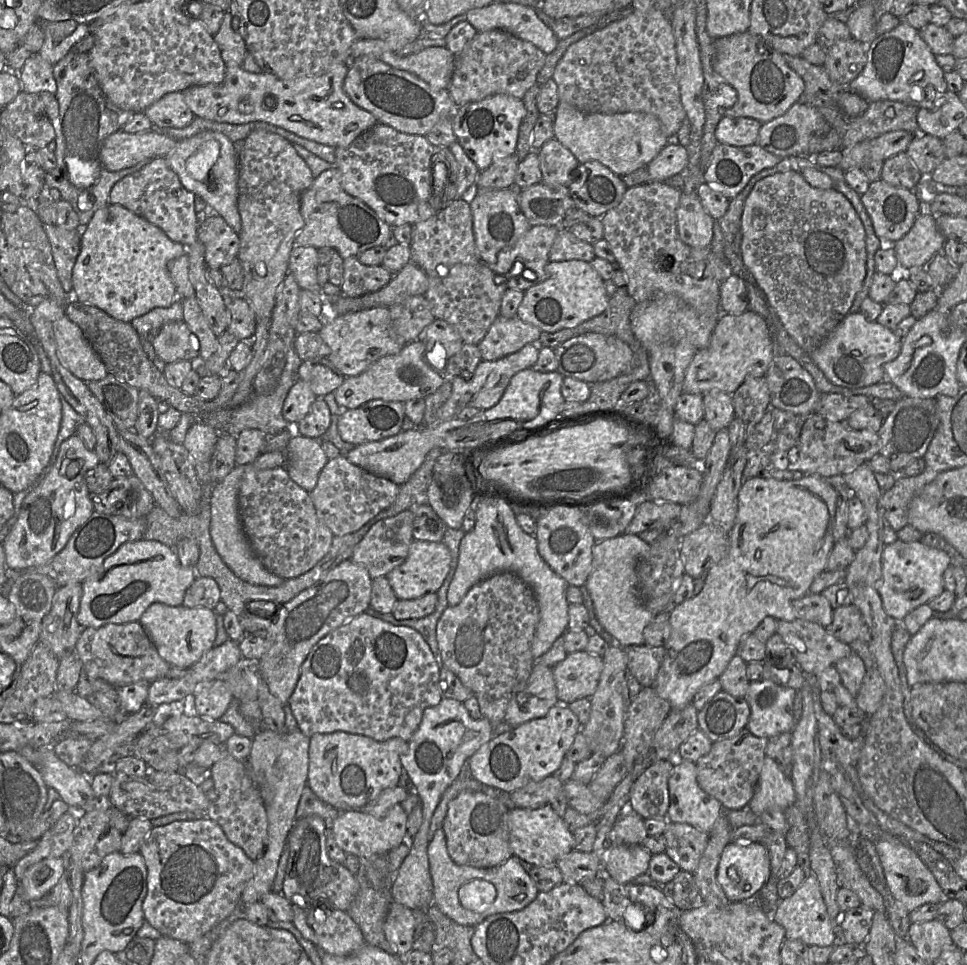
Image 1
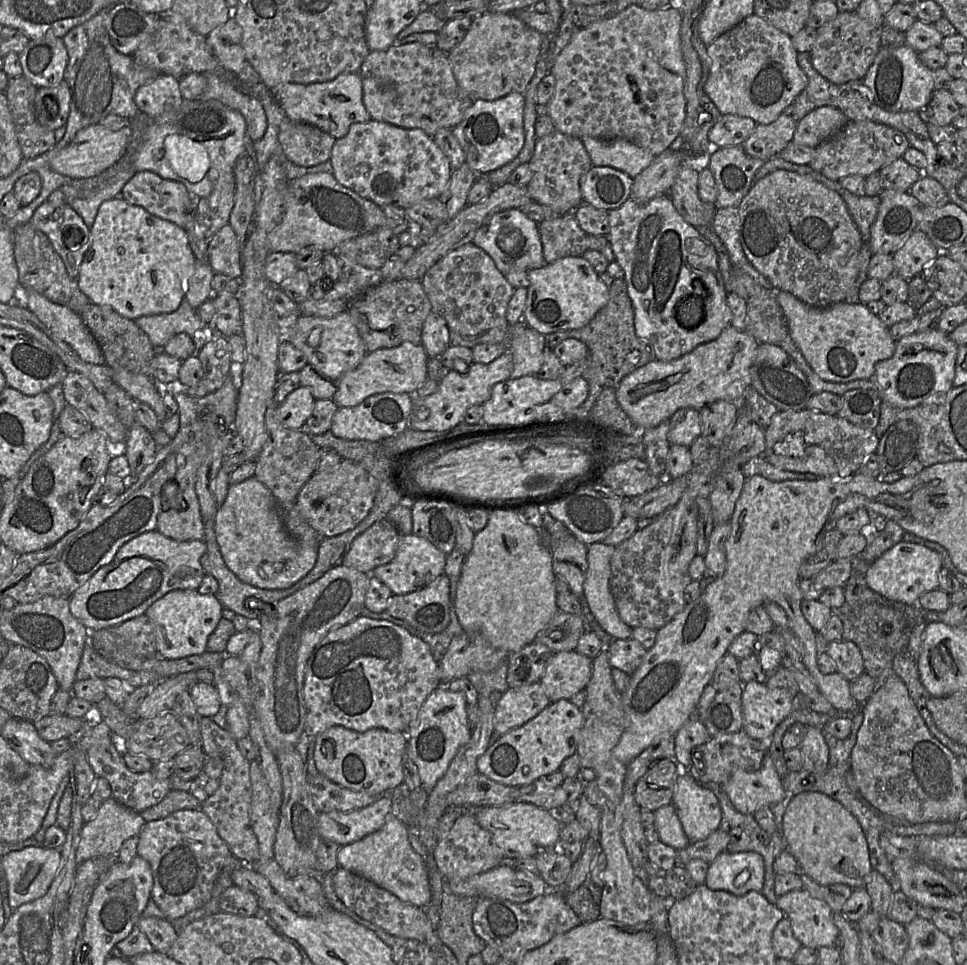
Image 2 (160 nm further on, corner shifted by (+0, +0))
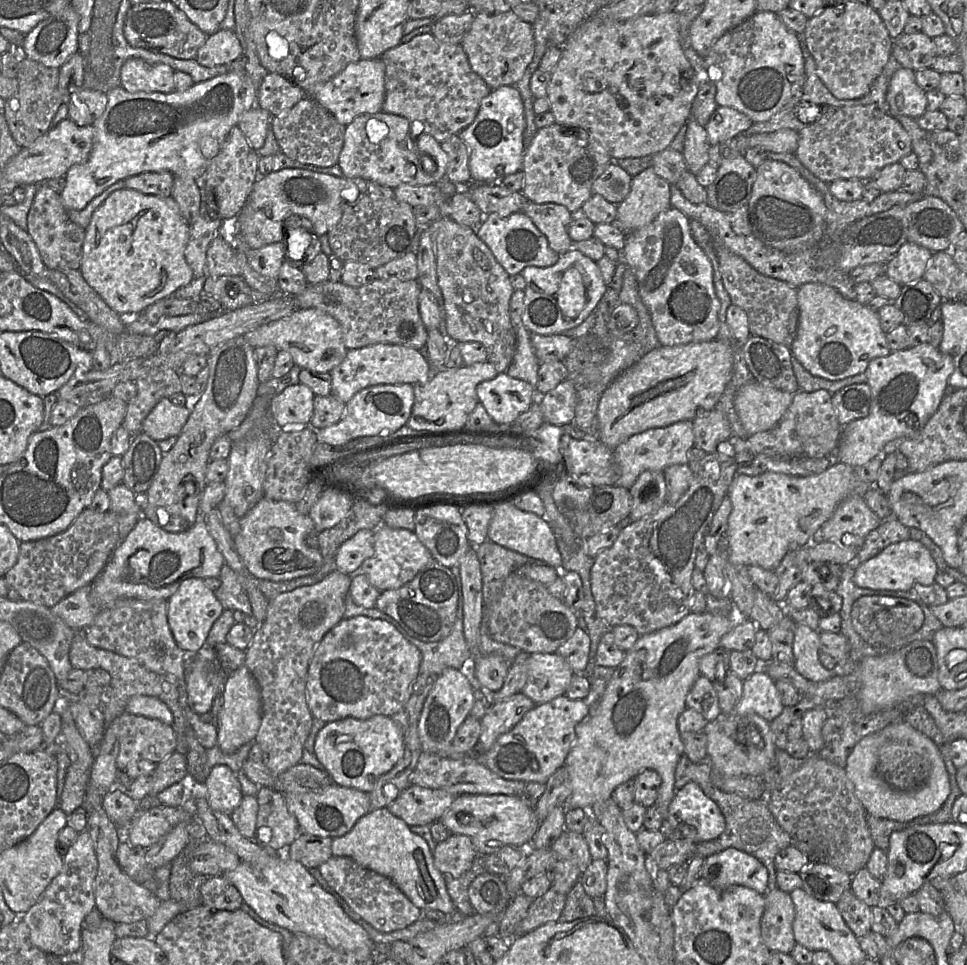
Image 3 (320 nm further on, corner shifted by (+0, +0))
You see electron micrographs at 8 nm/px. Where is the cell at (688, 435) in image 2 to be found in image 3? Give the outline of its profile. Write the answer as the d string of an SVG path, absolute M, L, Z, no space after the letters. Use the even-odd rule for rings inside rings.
M691 420L648 429L629 437L613 449L614 460L619 468L620 477L615 485L630 489L638 476L645 470L664 471L668 466L688 463L688 451L695 444L695 435Z

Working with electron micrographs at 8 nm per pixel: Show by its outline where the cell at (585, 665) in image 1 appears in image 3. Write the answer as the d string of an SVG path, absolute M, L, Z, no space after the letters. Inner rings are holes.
M531 653L528 677L522 693L536 705L564 695L570 685L573 670L557 653Z

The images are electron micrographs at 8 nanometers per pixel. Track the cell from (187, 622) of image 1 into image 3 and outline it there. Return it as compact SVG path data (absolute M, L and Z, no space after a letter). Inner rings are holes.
M202 578L184 579L167 600L167 621L177 646L187 654L205 644L207 635L224 608Z

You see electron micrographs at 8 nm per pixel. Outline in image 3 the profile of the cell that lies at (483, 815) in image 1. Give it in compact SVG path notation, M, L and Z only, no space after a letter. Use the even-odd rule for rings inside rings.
M451 833L448 838L437 843L433 856L434 864L441 873L447 873L457 878L472 867L479 853L468 836Z

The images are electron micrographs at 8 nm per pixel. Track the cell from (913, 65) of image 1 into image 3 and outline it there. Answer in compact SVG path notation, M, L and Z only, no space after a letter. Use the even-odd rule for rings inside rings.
M901 67L892 76L886 92L889 113L919 118L927 110L926 92L916 83L915 71Z

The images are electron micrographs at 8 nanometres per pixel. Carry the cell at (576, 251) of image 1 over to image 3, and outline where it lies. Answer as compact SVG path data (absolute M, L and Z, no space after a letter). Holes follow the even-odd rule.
M527 201L521 212L529 216L547 238L550 248L558 254L563 254L574 246L568 233L573 213L565 206L556 203L536 204Z

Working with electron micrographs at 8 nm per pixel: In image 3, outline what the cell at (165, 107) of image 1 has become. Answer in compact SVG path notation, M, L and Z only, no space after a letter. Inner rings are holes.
M141 58L127 59L120 70L121 86L128 92L162 92L175 90L174 69L169 65L150 64Z

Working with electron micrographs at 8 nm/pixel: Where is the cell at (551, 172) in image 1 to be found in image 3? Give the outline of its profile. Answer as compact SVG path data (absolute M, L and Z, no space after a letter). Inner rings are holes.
M555 122L539 128L526 148L521 170L524 172L522 193L533 203L556 203L570 212L579 212L593 194L593 183L612 162L606 150L592 140L582 127Z

